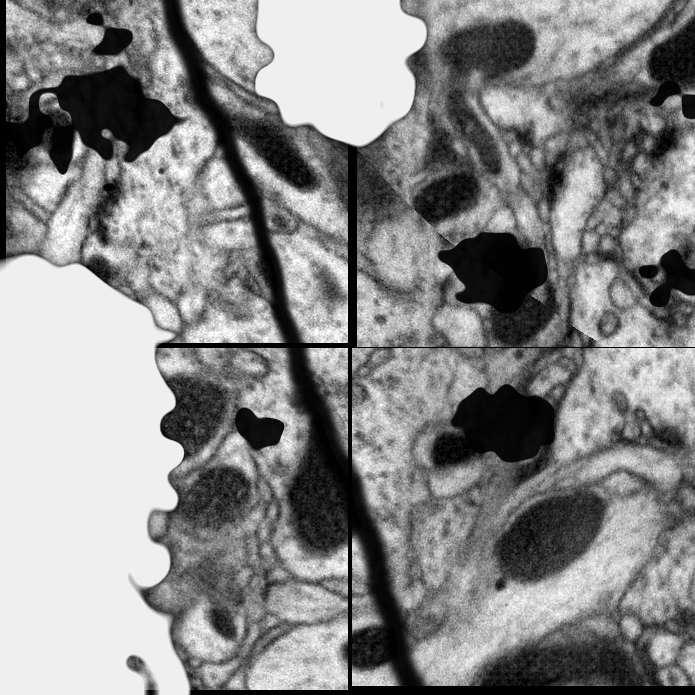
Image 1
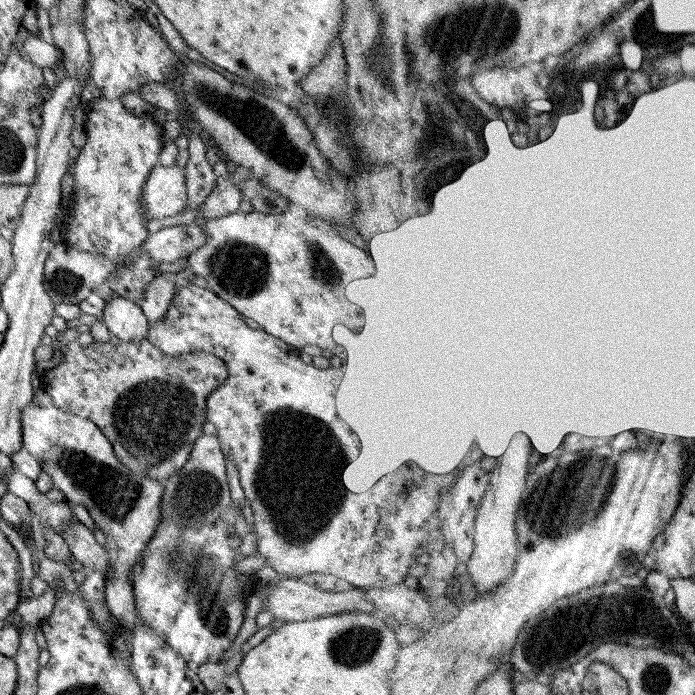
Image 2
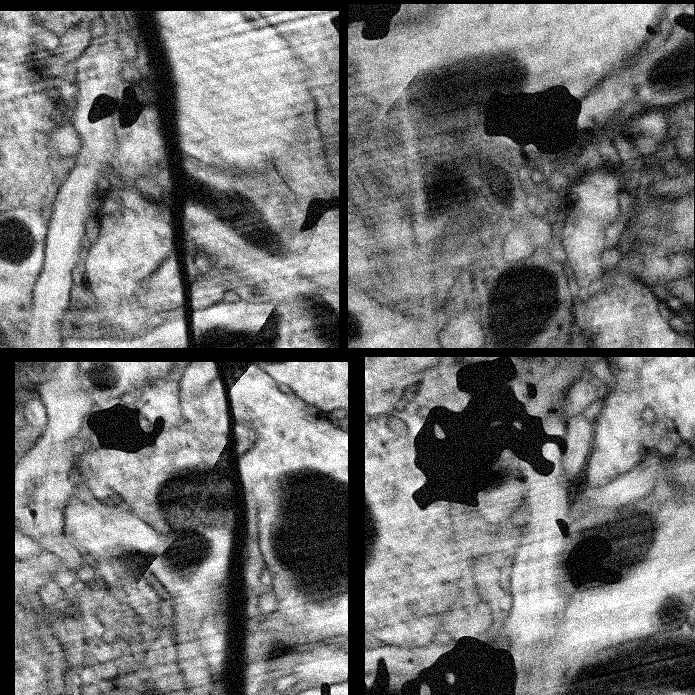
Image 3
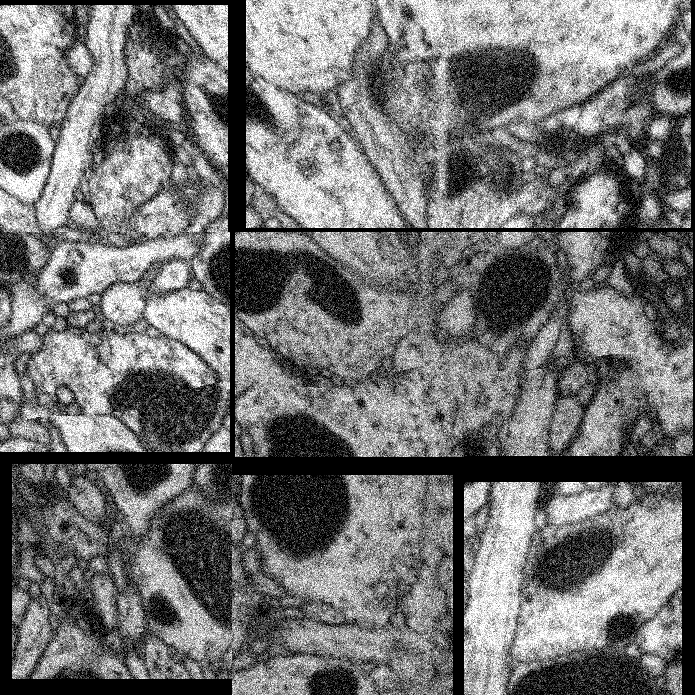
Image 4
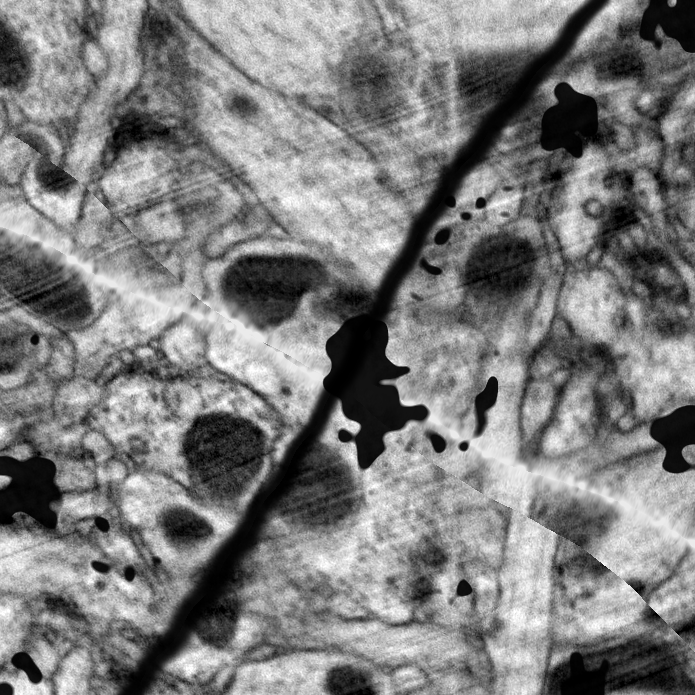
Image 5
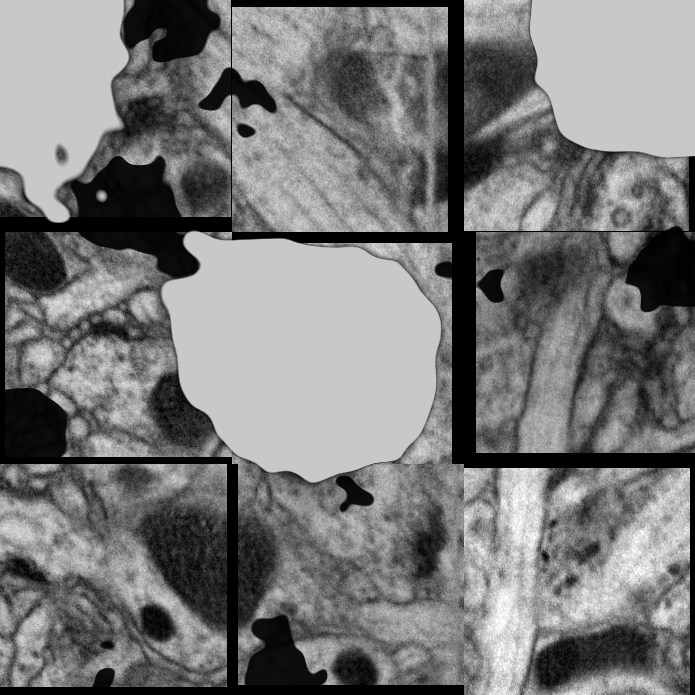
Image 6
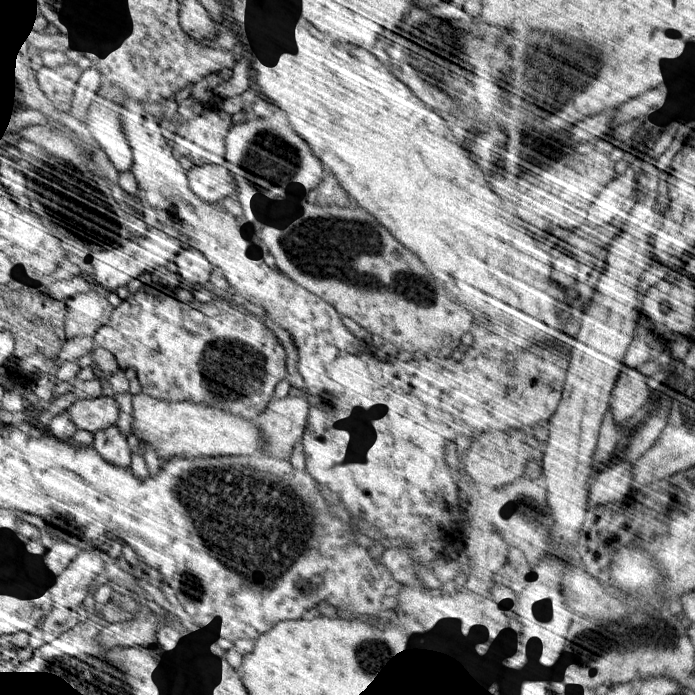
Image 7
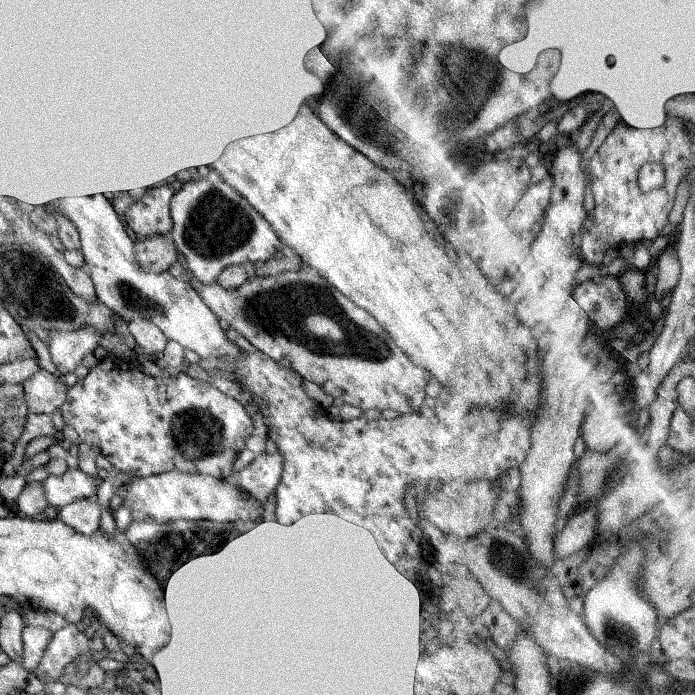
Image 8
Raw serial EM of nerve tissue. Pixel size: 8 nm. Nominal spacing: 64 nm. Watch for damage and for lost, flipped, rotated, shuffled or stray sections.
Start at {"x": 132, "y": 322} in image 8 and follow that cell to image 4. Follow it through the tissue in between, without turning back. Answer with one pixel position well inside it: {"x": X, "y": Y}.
{"x": 124, "y": 304}

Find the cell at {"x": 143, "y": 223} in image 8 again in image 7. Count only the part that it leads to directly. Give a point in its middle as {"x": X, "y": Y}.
{"x": 202, "y": 140}

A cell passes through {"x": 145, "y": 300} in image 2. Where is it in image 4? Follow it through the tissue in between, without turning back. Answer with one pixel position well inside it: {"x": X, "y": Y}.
{"x": 175, "y": 275}

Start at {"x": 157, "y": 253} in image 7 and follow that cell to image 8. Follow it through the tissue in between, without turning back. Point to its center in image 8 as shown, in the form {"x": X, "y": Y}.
{"x": 68, "y": 349}

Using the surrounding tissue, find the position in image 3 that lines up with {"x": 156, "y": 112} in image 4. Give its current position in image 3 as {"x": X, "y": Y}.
{"x": 153, "y": 185}

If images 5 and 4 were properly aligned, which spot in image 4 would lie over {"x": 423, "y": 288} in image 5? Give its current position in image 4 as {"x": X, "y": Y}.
{"x": 444, "y": 309}

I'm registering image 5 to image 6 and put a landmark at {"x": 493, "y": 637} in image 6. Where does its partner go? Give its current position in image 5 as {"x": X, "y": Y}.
{"x": 506, "y": 649}

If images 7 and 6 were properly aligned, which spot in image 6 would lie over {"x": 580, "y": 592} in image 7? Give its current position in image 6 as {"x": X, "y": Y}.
{"x": 542, "y": 610}

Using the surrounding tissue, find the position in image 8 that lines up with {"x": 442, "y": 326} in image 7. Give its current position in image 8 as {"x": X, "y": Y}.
{"x": 403, "y": 379}

